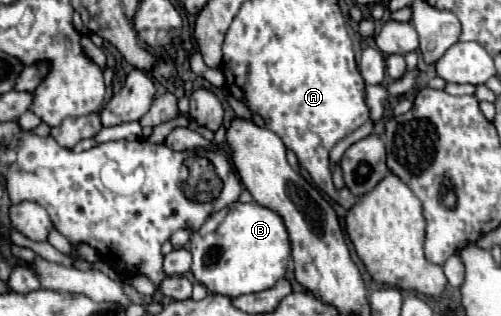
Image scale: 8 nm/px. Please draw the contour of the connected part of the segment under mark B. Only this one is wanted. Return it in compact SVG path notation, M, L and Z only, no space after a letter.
M234 202L224 212L212 214L190 238L192 274L212 294L242 296L272 288L284 278L290 260L290 238L278 212L256 202Z

